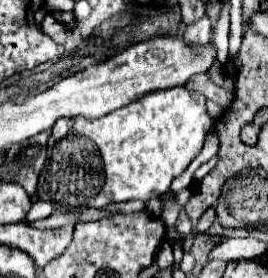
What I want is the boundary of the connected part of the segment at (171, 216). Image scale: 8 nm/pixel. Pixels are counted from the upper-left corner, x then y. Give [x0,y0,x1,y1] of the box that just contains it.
[161,195,181,227]

